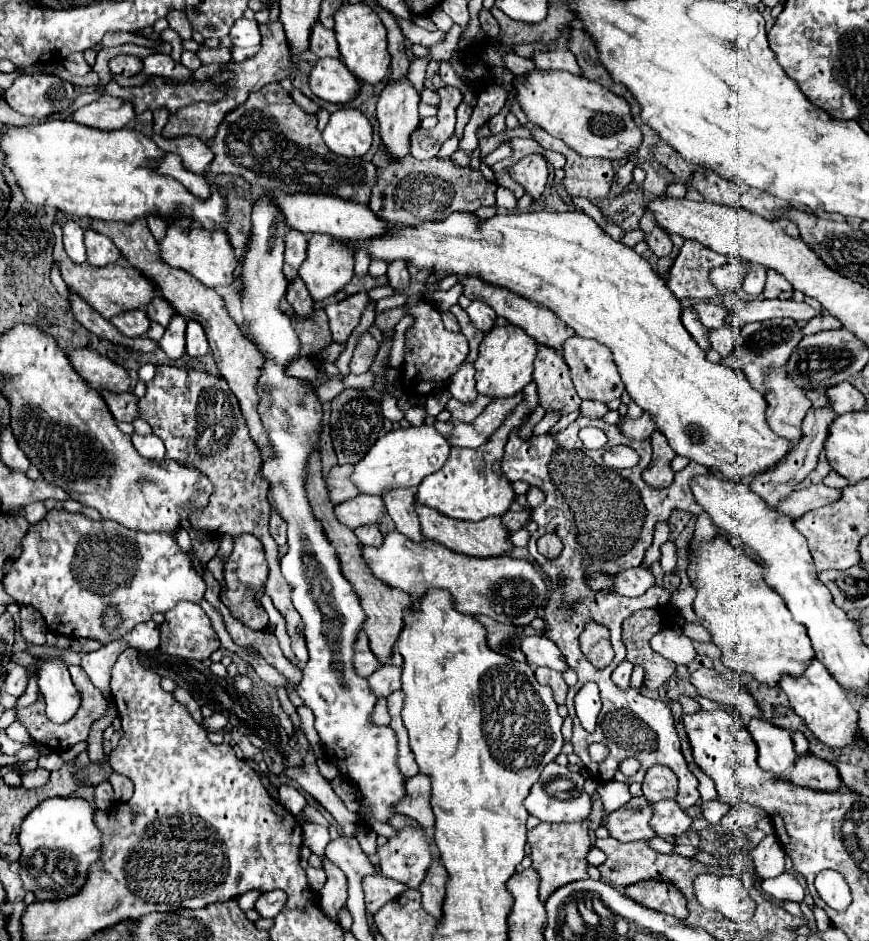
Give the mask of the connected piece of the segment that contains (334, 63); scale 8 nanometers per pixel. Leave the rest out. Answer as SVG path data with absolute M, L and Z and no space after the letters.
M318 59L310 71L310 89L316 97L330 103L348 103L356 97L360 83L346 69L342 59Z

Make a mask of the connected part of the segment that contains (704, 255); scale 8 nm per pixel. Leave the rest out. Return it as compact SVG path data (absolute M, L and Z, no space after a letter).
M686 241L668 271L666 285L680 301L682 299L716 301L722 297L722 293L714 287L714 283L710 283L708 275L714 267L726 261L728 261L726 255L718 255L716 251L710 251L700 243Z

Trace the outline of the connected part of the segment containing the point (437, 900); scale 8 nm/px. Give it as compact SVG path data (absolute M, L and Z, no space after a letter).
M438 857L432 859L426 879L422 881L420 893L422 893L422 907L430 915L434 915L436 921L442 919L442 903L446 899L446 879L448 879L448 871L444 869L442 861Z

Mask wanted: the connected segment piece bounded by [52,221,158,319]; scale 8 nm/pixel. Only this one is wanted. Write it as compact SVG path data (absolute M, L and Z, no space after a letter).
M54 221L52 225L54 229L54 237L56 237L56 243L54 243L54 259L60 263L60 269L62 269L62 277L66 281L66 285L78 293L82 299L86 299L102 317L106 319L112 319L114 315L122 315L126 311L134 311L134 309L144 309L148 307L148 303L152 303L152 299L158 295L158 287L154 287L154 283L150 283L150 279L146 279L146 275L142 275L138 269L130 267L130 265L110 265L110 267L90 267L90 263L74 263L64 247L62 247L62 229L60 229L60 223Z

